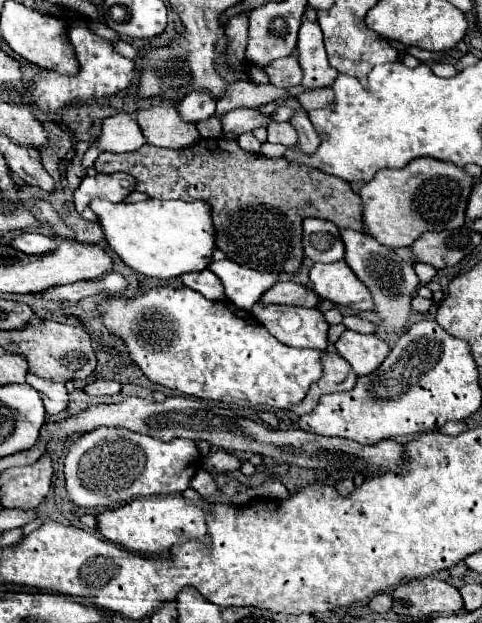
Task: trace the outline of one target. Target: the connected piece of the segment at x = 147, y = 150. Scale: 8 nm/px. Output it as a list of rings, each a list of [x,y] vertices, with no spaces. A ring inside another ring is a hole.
[[[223,138],[217,140],[199,140],[195,146],[169,150],[157,146],[143,146],[137,152],[129,154],[111,154],[103,152],[95,160],[97,172],[113,174],[127,172],[137,178],[137,190],[149,194],[157,200],[203,200],[213,208],[213,224],[217,232],[217,248],[227,254],[229,260],[245,264],[249,268],[261,268],[269,272],[297,272],[304,255],[302,249],[302,223],[308,217],[316,217],[333,222],[339,228],[353,228],[365,232],[363,226],[363,206],[361,198],[351,190],[351,186],[333,178],[317,168],[301,168],[299,164],[289,164],[285,158],[265,158],[263,154],[251,154],[239,148],[237,142]]]

